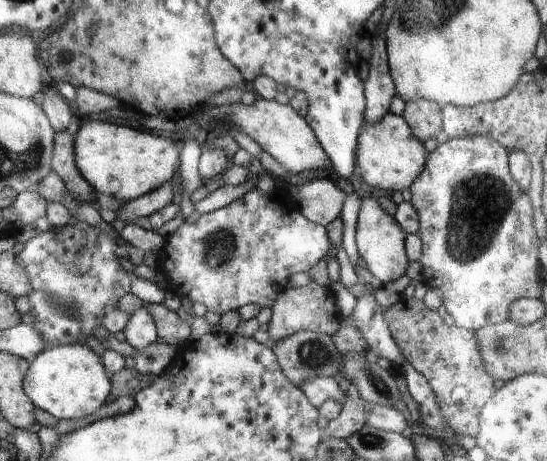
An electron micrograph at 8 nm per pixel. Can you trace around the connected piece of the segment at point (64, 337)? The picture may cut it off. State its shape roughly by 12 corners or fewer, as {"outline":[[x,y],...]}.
{"outline":[[111,224],[51,227],[16,255],[44,349],[93,337],[132,293]]}

